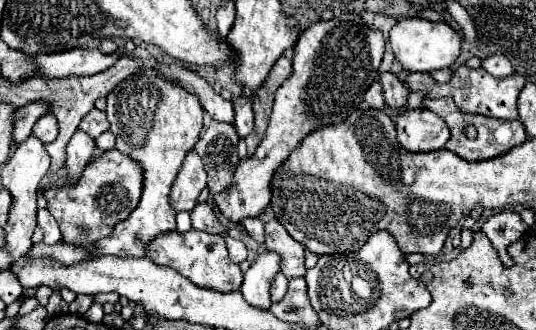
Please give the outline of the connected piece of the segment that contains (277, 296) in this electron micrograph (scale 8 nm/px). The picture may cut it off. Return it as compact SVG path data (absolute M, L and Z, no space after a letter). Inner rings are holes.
M279 273L271 285L271 303L279 303L285 295L285 289L287 289L287 277Z

